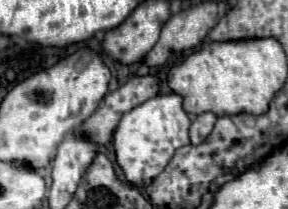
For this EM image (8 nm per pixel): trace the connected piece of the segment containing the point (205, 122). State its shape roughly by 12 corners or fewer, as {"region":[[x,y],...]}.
{"region":[[199,114],[191,122],[189,138],[201,144],[213,130],[217,116]]}

